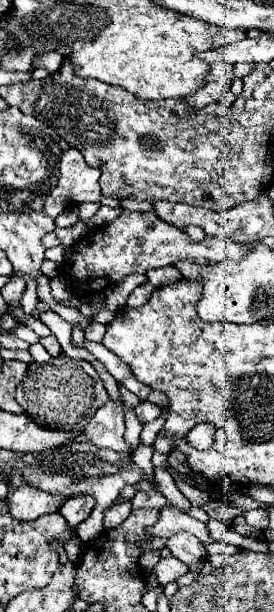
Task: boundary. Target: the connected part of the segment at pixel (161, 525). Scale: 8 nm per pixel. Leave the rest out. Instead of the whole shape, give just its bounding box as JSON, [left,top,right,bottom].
[152,507,214,545]

